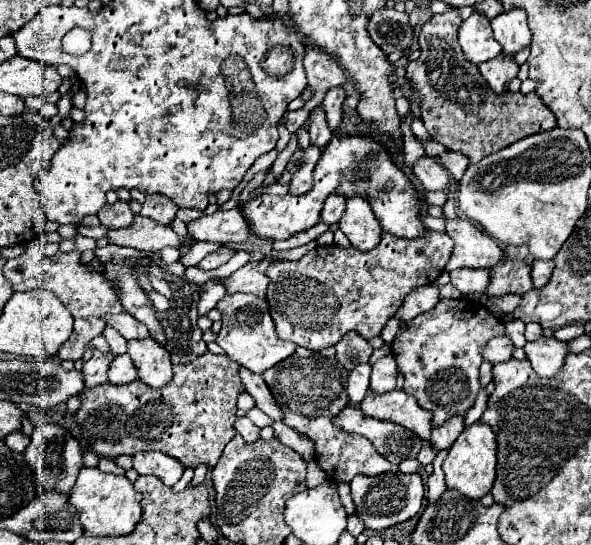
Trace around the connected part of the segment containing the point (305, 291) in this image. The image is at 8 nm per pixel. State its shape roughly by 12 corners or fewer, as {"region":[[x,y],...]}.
{"region":[[383,231],[267,269],[277,335],[311,351],[379,336],[453,241]]}

